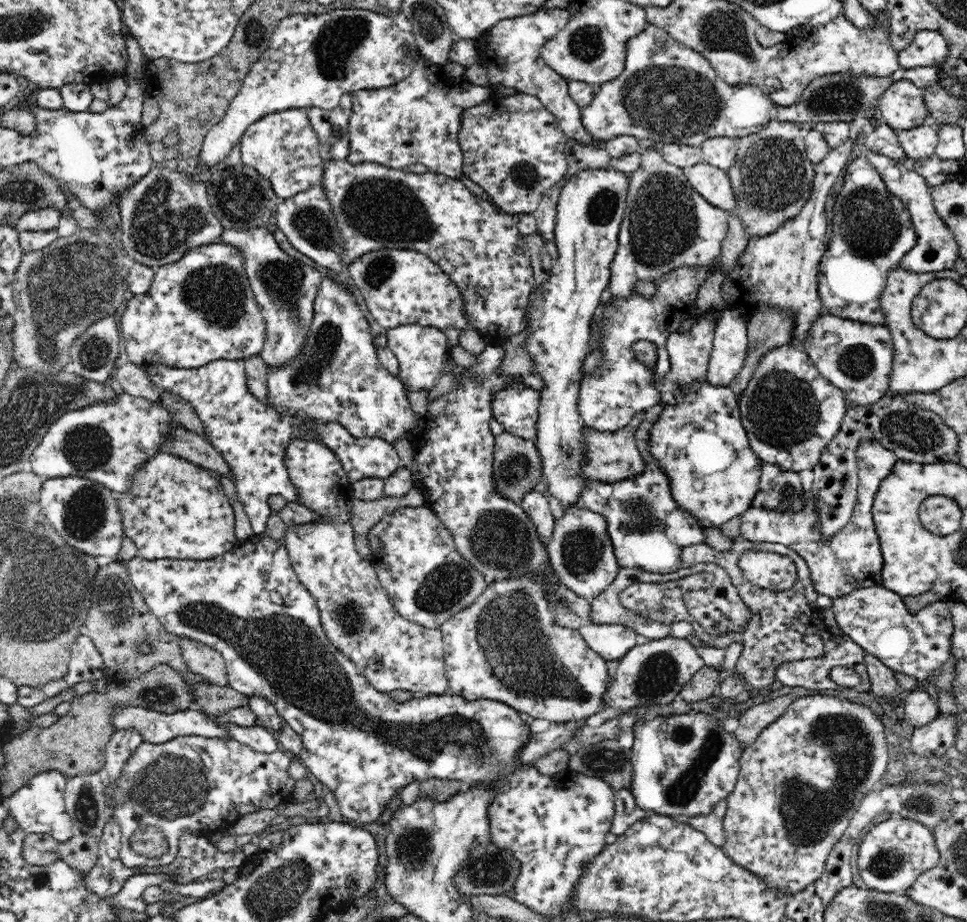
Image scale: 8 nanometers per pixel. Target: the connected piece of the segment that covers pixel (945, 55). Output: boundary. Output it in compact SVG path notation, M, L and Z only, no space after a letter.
M920 30L908 48L898 53L900 68L911 70L917 67L940 67L950 57L949 45L935 30Z

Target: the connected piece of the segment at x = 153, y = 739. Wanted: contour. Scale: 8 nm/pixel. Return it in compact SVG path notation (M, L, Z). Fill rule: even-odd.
M114 706L111 725L113 729L135 728L143 738L143 742L150 743L163 743L171 738L184 735L198 735L232 740L229 732L223 728L223 724L219 724L216 717L208 716L196 708L190 708L172 714L164 714L146 710L138 706Z

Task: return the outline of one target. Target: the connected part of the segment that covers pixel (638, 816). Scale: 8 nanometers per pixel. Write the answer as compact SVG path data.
M617 789L615 791L615 814L611 822L610 832L620 836L634 822L646 818L646 811L636 805L631 789Z

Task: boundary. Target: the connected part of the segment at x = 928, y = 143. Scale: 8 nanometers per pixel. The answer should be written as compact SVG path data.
M932 123L896 133L901 147L905 150L905 157L914 160L928 158L935 152L938 144L937 128Z

